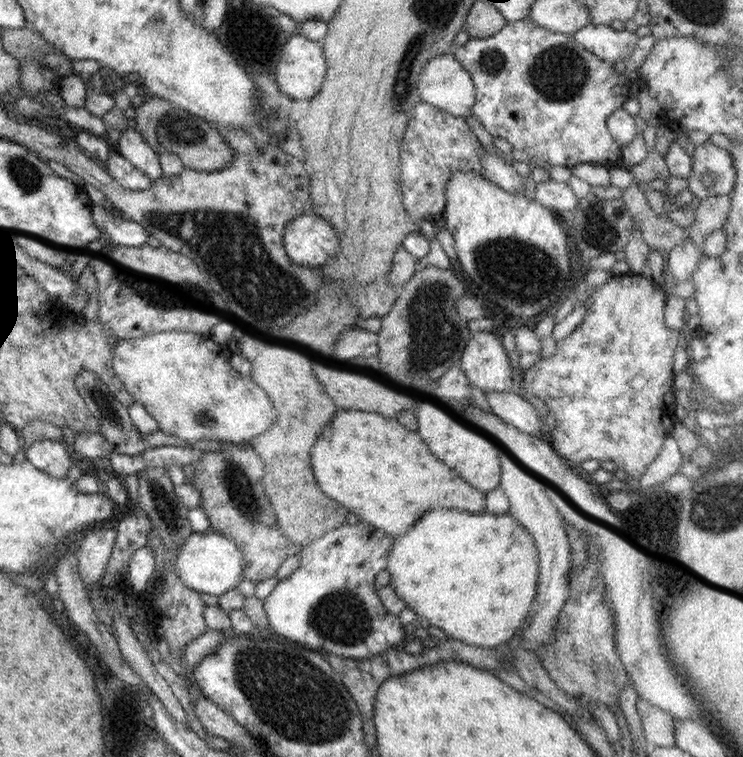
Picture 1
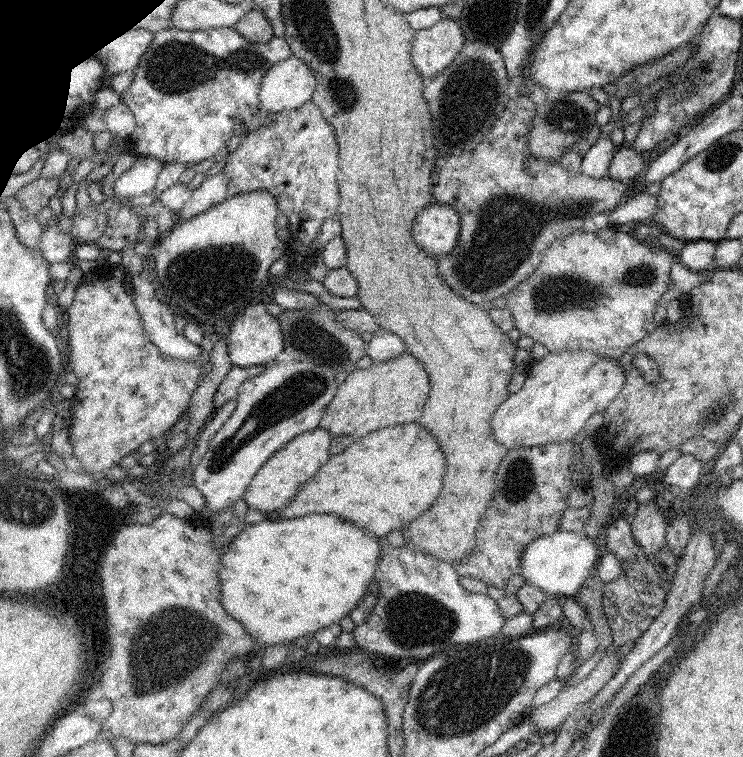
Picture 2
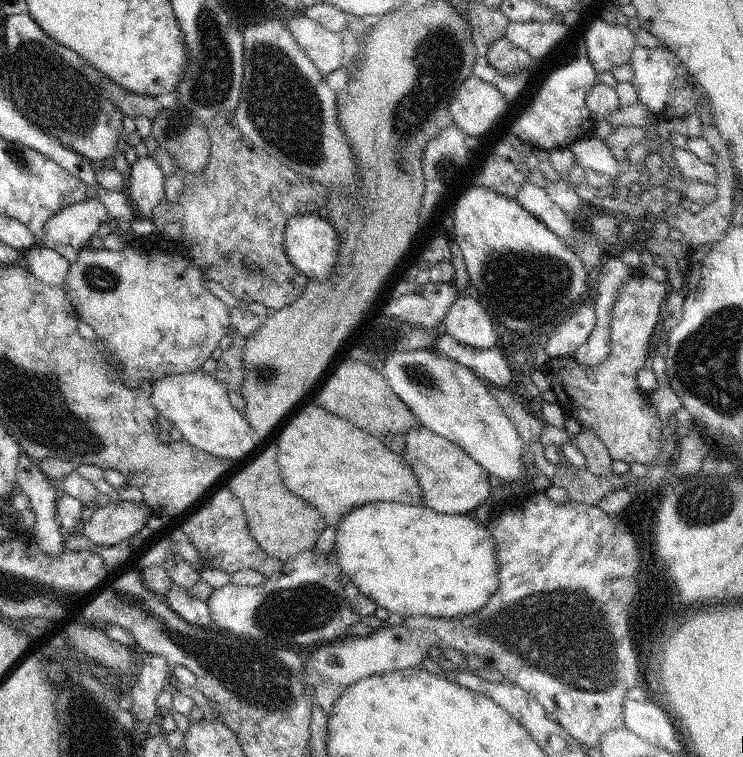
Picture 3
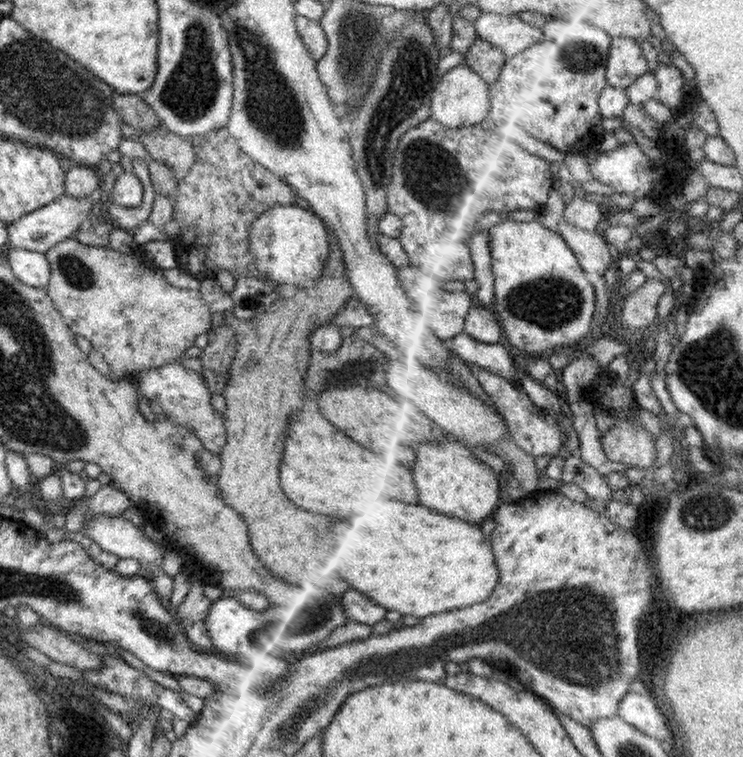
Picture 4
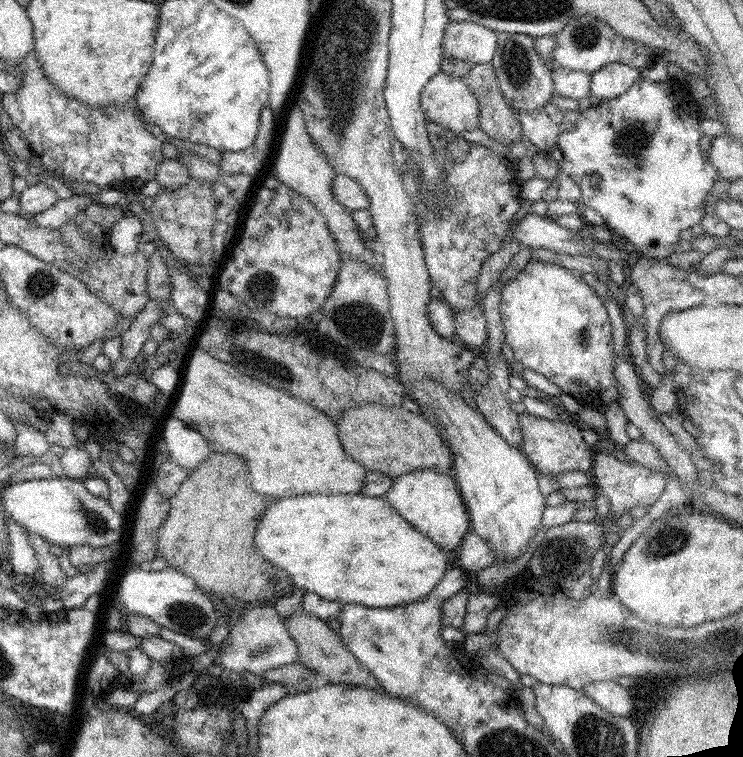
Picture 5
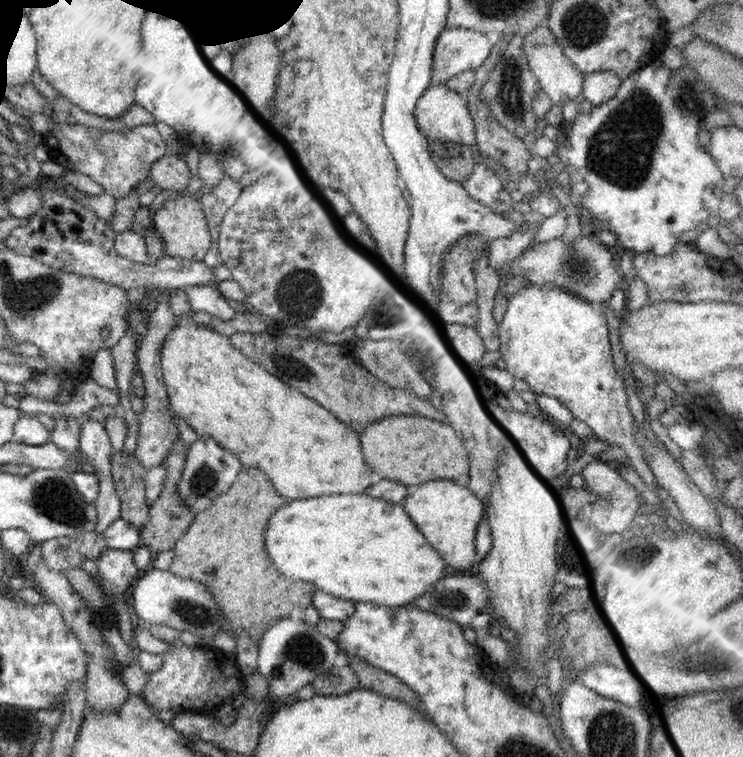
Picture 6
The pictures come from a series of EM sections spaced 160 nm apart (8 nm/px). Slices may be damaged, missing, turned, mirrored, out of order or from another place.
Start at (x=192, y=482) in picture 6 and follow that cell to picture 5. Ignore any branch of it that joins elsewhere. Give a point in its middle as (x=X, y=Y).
(x=188, y=449)

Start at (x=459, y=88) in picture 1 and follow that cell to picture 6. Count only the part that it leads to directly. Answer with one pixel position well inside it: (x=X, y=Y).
(x=441, y=115)

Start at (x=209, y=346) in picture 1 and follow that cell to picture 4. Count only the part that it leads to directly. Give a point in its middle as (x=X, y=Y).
(x=183, y=395)

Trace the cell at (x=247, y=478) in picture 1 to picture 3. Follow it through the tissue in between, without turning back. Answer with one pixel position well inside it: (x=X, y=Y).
(x=56, y=394)

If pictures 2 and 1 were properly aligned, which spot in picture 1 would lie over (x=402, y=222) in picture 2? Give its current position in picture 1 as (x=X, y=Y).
(x=333, y=236)

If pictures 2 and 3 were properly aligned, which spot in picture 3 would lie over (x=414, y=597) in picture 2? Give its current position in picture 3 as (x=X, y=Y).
(x=316, y=586)

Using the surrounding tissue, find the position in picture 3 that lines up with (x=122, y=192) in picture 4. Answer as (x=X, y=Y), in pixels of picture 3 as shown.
(x=134, y=195)

